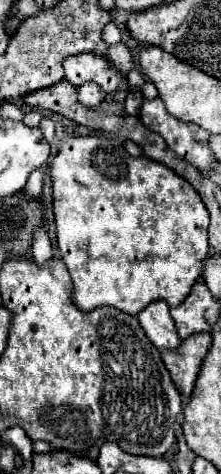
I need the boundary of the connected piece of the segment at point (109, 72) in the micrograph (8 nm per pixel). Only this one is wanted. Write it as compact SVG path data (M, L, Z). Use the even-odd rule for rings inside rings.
M82 53L64 59L64 79L74 87L94 81L106 93L114 93L116 89L128 91L128 81L120 75L120 71L106 57L98 57L94 53Z

